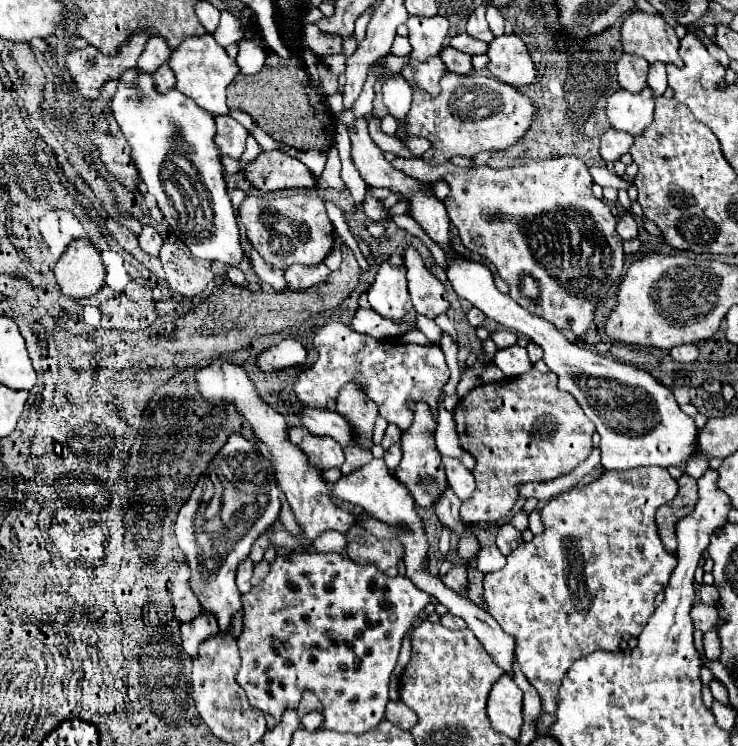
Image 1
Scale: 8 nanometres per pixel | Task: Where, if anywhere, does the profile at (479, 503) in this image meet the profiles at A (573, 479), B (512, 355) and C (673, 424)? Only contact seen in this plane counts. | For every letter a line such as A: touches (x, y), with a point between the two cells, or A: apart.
A: touches (558, 476)
B: touches (520, 374)
C: touches (574, 399)

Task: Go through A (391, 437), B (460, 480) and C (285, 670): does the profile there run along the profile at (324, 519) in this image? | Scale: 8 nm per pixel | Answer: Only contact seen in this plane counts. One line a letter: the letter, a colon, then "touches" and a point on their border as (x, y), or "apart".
A: apart
B: apart
C: touches (294, 552)

